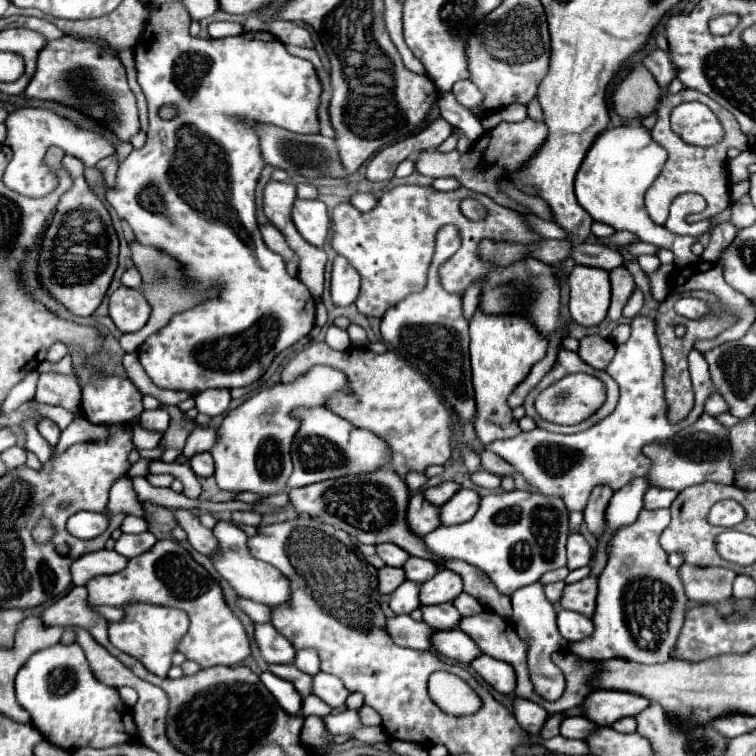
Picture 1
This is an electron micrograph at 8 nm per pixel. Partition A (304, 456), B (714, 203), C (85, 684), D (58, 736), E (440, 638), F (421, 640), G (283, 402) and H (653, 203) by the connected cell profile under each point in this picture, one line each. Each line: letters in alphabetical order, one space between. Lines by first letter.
A
B H
C D
E
F
G

